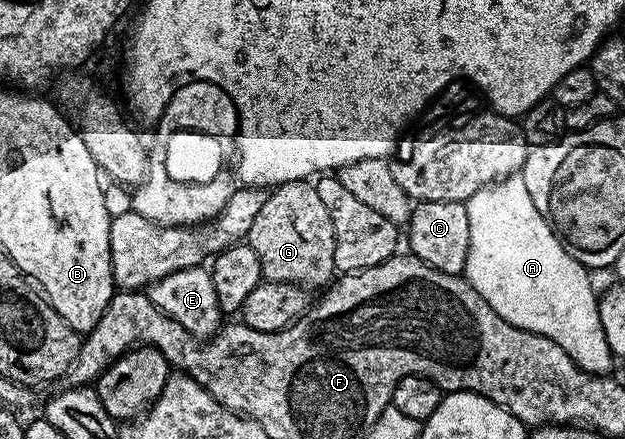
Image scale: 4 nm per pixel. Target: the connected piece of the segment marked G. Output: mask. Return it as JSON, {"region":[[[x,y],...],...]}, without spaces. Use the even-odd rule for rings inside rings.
{"region":[[[297,180],[277,185],[267,195],[260,214],[256,216],[248,243],[252,250],[256,250],[256,258],[260,258],[260,270],[266,280],[313,290],[321,289],[335,279],[336,242],[332,218],[328,218],[328,209],[324,202],[320,202],[320,194],[313,183]]]}

